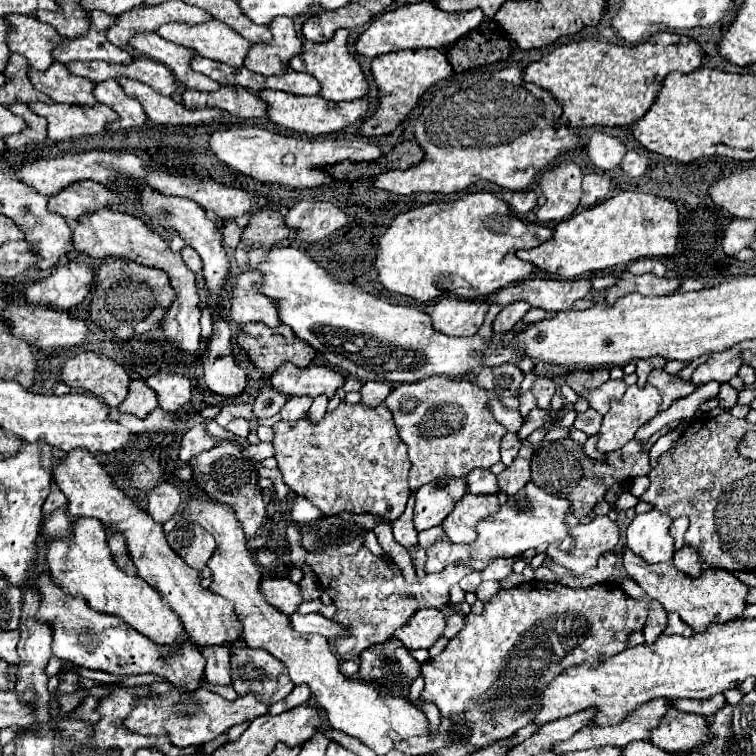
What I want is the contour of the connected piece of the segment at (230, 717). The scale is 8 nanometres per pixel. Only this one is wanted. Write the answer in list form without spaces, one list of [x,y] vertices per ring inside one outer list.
[[[198,688],[196,692],[172,692],[170,696],[156,696],[156,698],[140,698],[134,710],[124,720],[124,728],[128,732],[136,732],[142,736],[168,736],[170,742],[178,748],[206,744],[226,732],[230,726],[240,724],[244,720],[254,720],[268,710],[268,704],[260,704],[252,700],[252,696],[240,696],[234,702],[224,700],[222,696]]]

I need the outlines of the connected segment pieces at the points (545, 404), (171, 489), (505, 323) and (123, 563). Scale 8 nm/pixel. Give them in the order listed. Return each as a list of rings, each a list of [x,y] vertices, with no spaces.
[[[538,376],[530,388],[530,392],[536,396],[538,406],[544,410],[550,410],[550,400],[554,396],[554,382],[550,378],[542,378]]]
[[[166,482],[158,484],[148,494],[148,514],[160,524],[168,522],[178,512],[178,506],[180,506],[180,492],[172,484]]]
[[[520,300],[520,302],[512,302],[508,306],[502,308],[502,312],[496,316],[494,324],[492,324],[492,330],[494,334],[500,334],[500,332],[506,332],[508,328],[514,328],[518,322],[522,322],[522,316],[530,310],[528,302]]]
[[[114,534],[114,536],[108,538],[108,546],[112,550],[112,556],[116,558],[114,562],[118,564],[118,568],[122,568],[128,576],[134,576],[136,574],[136,566],[132,566],[132,560],[128,560],[124,538],[120,534]]]

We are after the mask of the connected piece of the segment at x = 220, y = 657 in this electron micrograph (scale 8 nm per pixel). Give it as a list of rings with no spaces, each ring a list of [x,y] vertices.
[[[204,648],[206,680],[214,686],[230,686],[230,652],[228,648]]]

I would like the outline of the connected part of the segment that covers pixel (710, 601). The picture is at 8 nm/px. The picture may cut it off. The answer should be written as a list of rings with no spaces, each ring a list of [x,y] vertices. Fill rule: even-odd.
[[[622,548],[620,552],[620,562],[628,576],[650,596],[656,598],[666,612],[676,612],[682,622],[686,622],[694,632],[706,632],[706,628],[712,622],[730,622],[740,612],[746,608],[746,592],[748,586],[742,584],[732,572],[726,572],[722,568],[706,568],[702,576],[692,578],[684,572],[680,572],[672,562],[660,562],[660,564],[650,564],[644,562],[640,556],[630,552],[630,548]]]

